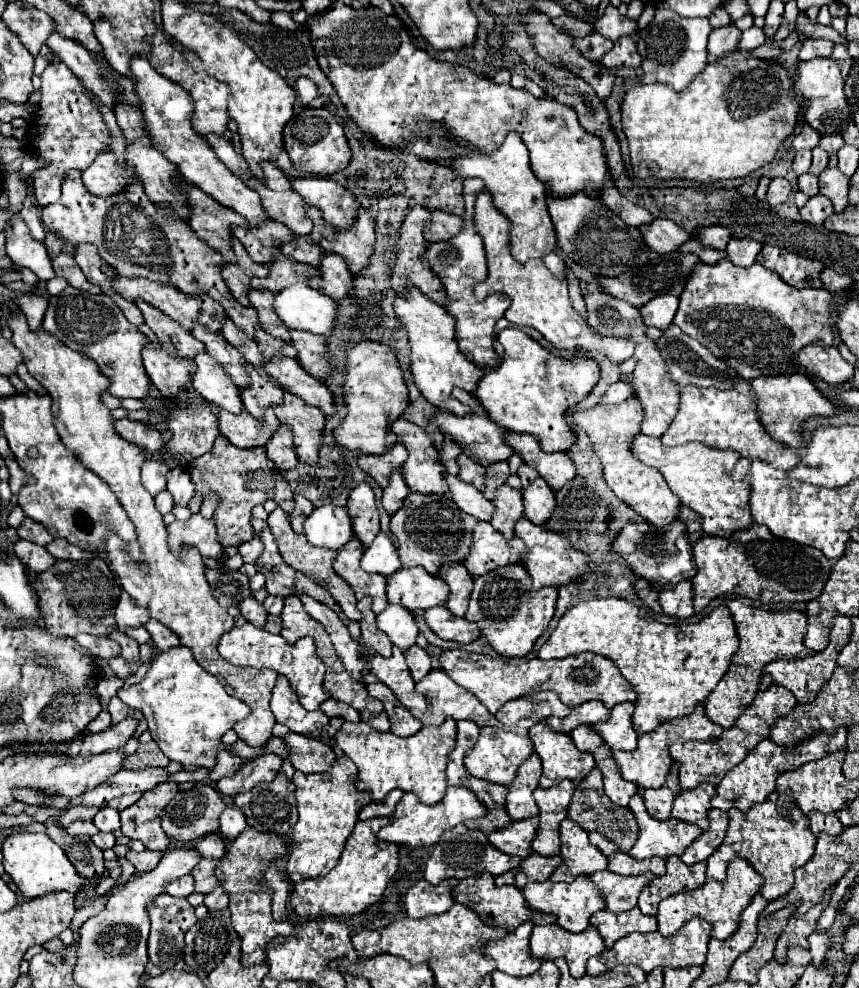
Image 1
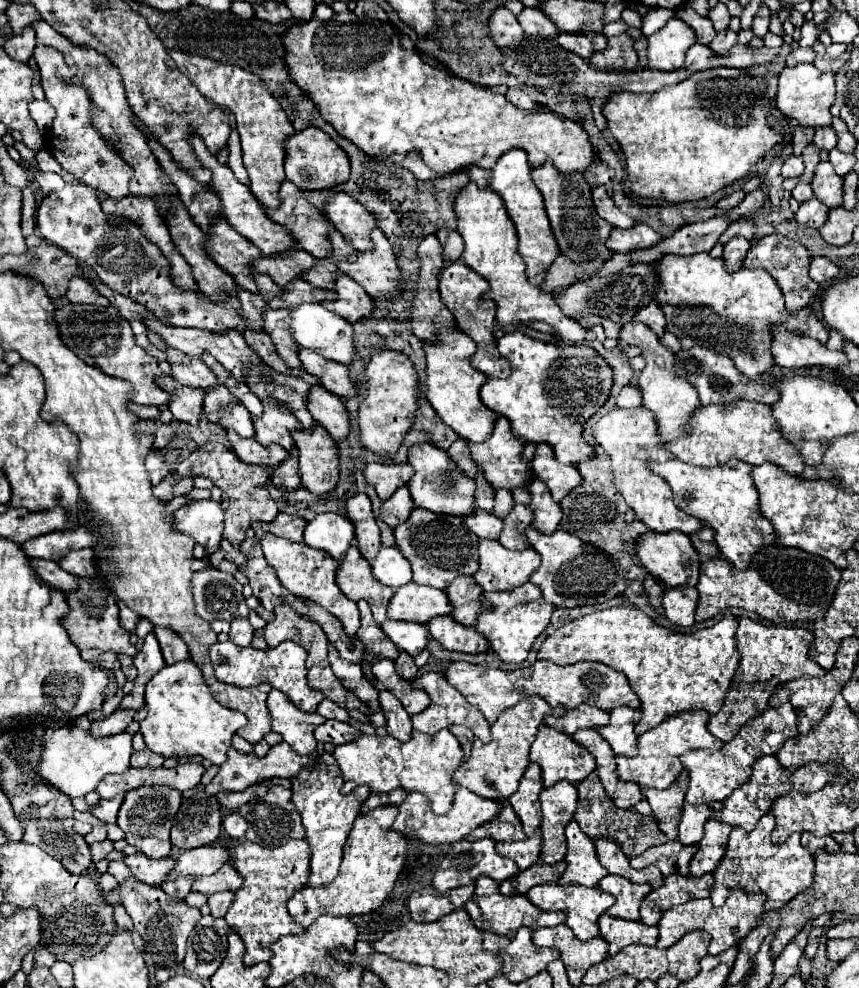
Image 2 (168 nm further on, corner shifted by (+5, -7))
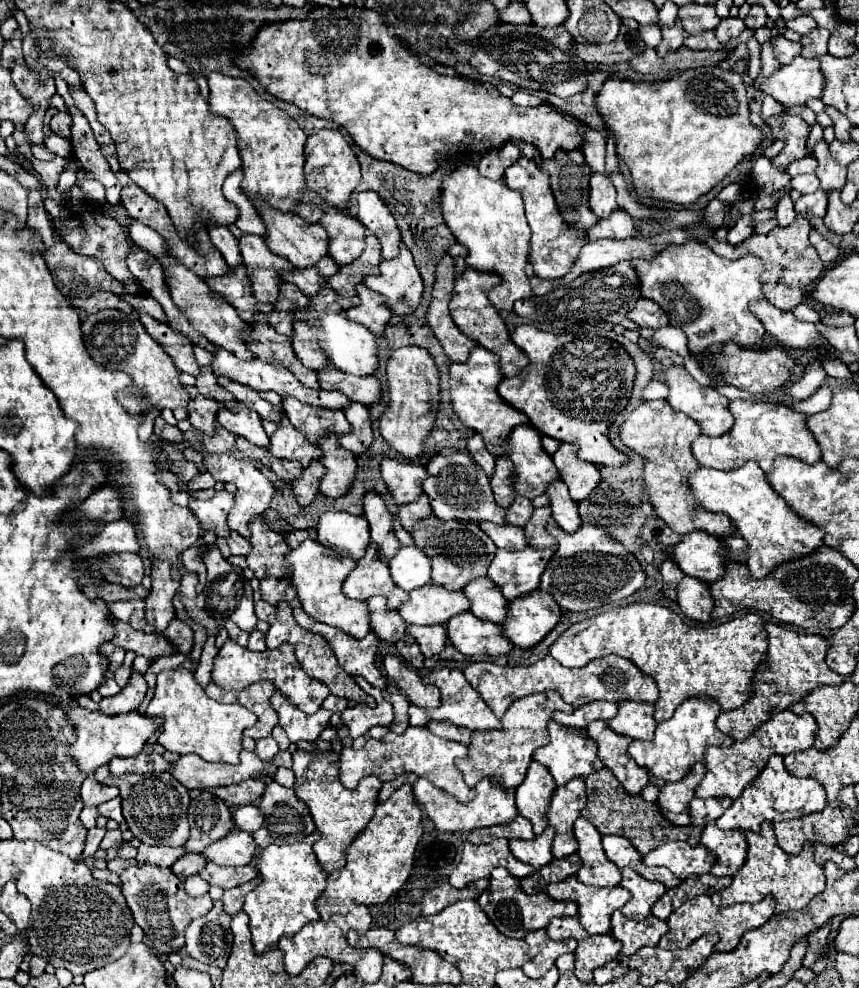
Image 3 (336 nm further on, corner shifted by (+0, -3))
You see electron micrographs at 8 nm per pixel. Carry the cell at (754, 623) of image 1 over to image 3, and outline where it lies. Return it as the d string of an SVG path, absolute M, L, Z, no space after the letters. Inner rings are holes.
M763 623L763 629L767 631L769 649L765 653L767 655L765 663L759 665L753 675L751 699L747 703L743 703L741 707L737 707L729 713L721 713L717 717L717 729L723 731L725 735L733 737L735 741L745 739L751 731L755 731L755 727L765 723L773 713L789 709L791 703L797 703L799 699L803 699L803 695L807 695L815 687L835 685L835 683L843 681L843 677L839 673L831 671L825 665L825 653L829 649L829 643L825 637L797 633L797 631L779 627L775 623Z

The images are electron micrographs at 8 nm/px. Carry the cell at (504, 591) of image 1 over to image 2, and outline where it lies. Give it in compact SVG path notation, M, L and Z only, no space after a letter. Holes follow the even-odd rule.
M524 583L512 591L498 591L498 593L484 593L482 595L484 613L478 619L476 631L482 633L494 653L506 663L522 663L528 657L528 651L536 637L548 627L554 605L546 603L540 595L540 589L532 583Z

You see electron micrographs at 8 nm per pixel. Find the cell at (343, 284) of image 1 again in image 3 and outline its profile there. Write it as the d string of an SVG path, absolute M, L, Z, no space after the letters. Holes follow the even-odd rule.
M359 283L357 287L357 297L359 297L359 305L343 311L343 315L355 323L365 325L371 333L381 335L383 327L387 325L391 311L389 307L385 307L383 299L379 299L379 295L375 295L373 291L369 291L363 283Z

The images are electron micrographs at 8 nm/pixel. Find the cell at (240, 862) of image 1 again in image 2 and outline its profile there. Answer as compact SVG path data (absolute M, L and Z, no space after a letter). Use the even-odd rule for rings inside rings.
M288 841L282 847L266 849L256 843L242 843L232 853L234 869L244 877L244 885L236 891L236 899L226 915L228 925L242 937L246 945L244 965L256 965L260 961L270 961L270 945L284 935L302 933L304 927L298 925L286 909L288 899L294 891L306 887L310 877L310 847L302 841Z

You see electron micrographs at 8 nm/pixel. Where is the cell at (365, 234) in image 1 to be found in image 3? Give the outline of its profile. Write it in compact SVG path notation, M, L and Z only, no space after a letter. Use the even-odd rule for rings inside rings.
M403 243L399 245L399 255L391 261L381 261L379 275L367 275L363 283L379 293L385 299L385 305L397 315L413 313L423 293L421 275L411 251Z

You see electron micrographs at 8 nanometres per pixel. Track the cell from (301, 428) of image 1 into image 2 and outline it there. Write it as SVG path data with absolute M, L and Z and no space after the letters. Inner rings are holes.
M320 425L312 431L296 431L292 437L300 451L300 475L304 487L318 497L330 493L338 483L340 467L336 441Z

